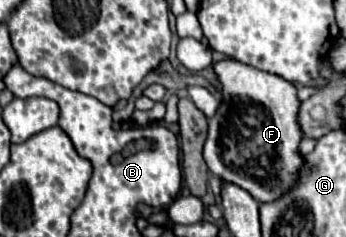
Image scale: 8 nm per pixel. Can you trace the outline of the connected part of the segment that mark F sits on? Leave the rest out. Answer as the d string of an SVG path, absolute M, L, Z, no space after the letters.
M235 59L213 63L219 83L219 111L209 119L203 157L211 173L231 181L253 195L259 203L273 203L299 185L305 155L299 153L303 131L299 131L297 87L279 75L259 71Z

